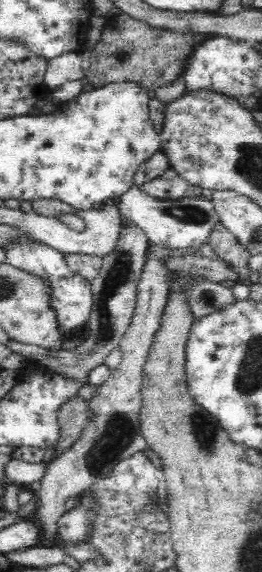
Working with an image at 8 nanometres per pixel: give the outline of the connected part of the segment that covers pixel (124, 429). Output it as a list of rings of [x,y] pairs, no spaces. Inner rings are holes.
[[[148,242],[146,267],[137,288],[136,307],[130,325],[119,343],[121,363],[116,369],[110,370],[110,377],[87,400],[87,420],[82,433],[62,455],[51,460],[40,479],[40,490],[34,492],[38,506],[35,519],[42,526],[45,545],[53,545],[53,541],[58,538],[57,521],[67,512],[64,503],[69,497],[79,497],[94,480],[106,477],[117,463],[147,448],[139,424],[143,365],[171,295],[165,280],[168,271],[161,261],[166,256],[175,256],[180,252],[160,249]]]

